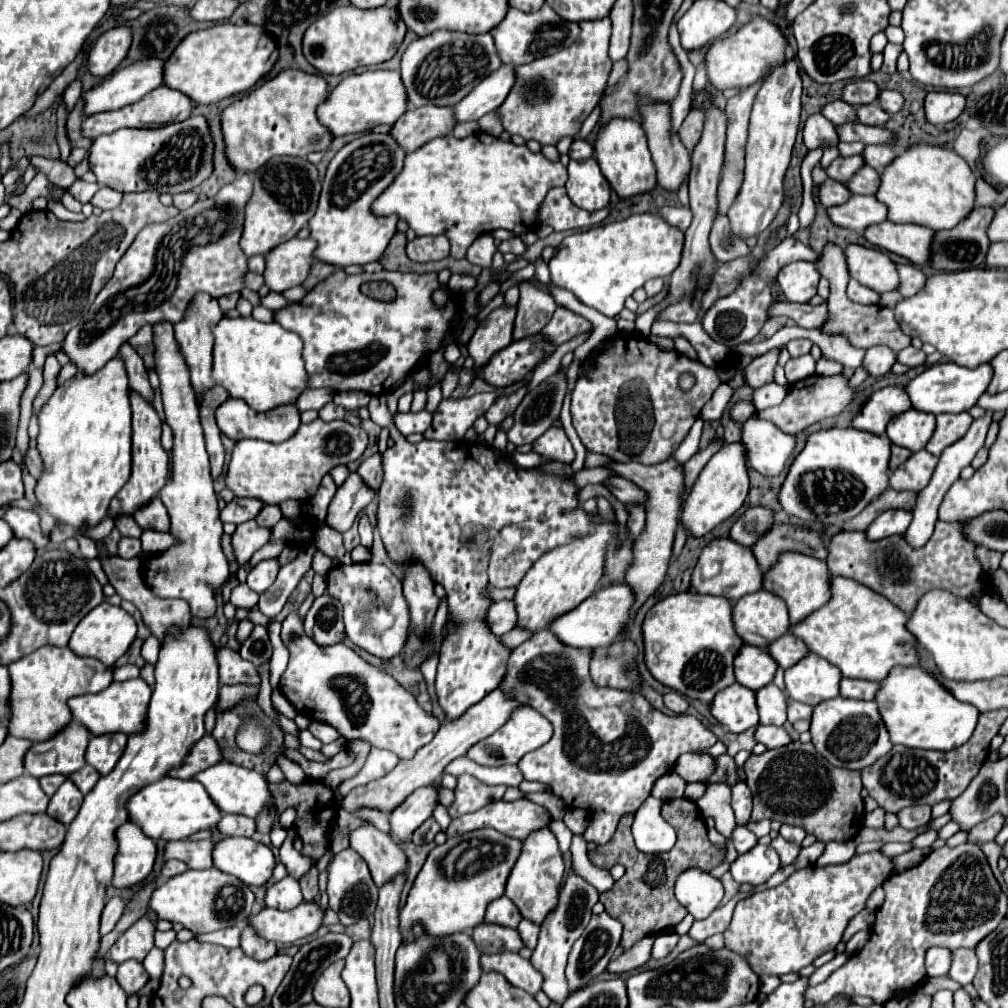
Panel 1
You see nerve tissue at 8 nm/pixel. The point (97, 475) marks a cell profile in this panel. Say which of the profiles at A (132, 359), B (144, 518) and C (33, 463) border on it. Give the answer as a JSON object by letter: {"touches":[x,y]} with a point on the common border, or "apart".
{"A":{"touches":[126,370]},"B":"apart","C":{"touches":[41,461]}}

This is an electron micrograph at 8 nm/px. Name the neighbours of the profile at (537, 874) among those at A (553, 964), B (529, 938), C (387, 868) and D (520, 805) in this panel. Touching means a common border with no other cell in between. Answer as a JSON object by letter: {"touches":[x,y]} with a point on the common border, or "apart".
{"A":{"touches":[558,899]},"B":{"touches":[531,921]},"C":"apart","D":{"touches":[534,831]}}

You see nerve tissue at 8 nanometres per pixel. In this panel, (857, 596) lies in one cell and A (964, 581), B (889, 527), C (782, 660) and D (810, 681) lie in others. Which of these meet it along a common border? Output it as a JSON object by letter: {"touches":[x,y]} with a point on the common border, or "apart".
{"A":{"touches":[872,590]},"B":"apart","C":{"touches":[799,638]},"D":{"touches":[827,661]}}

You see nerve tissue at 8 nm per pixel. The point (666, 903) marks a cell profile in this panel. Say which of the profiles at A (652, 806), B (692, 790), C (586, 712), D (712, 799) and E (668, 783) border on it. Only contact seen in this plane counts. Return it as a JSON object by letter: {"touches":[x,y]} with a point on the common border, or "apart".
{"A":{"touches":[664,820]},"B":{"touches":[689,799]},"C":{"touches":[616,828]},"D":{"touches":[699,809]},"E":{"touches":[673,798]}}

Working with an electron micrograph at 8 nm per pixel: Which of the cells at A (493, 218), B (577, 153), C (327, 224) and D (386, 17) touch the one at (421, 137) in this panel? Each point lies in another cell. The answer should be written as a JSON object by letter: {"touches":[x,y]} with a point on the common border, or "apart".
{"A":{"touches":[428,142]},"B":"apart","C":{"touches":[397,142]},"D":"apart"}

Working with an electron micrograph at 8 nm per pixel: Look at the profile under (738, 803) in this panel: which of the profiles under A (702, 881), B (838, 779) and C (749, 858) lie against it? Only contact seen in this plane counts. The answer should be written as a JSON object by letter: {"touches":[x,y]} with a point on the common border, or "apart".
{"A":"apart","B":{"touches":[751,799]},"C":"apart"}

